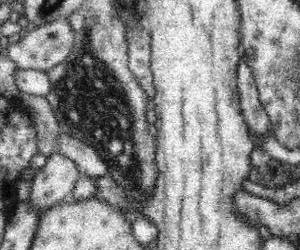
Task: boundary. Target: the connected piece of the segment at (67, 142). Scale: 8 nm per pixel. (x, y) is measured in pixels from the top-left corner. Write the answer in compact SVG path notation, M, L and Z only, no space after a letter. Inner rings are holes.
M62 132L57 140L59 140L59 154L71 159L76 167L88 176L99 178L108 175L110 167L101 161L97 150L93 147L65 132Z

